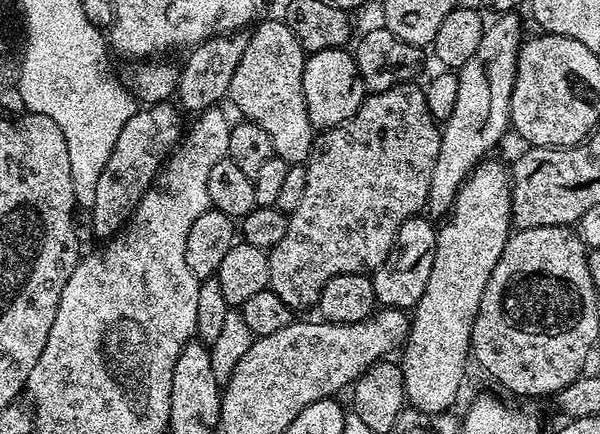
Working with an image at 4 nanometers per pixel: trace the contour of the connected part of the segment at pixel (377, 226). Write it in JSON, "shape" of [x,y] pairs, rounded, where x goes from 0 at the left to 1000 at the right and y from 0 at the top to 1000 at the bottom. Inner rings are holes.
{"shape":[[[678,187],[655,203],[645,203],[630,217],[615,217],[603,230],[600,249],[592,258],[592,267],[578,274],[570,290],[553,290],[548,300],[533,302],[523,316],[515,369],[508,382],[512,442],[505,442],[505,461],[498,461],[498,479],[492,479],[487,493],[482,495],[478,537],[472,541],[472,553],[465,553],[465,562],[458,562],[455,574],[447,578],[448,666],[455,668],[458,682],[465,682],[465,691],[472,691],[472,700],[478,700],[483,714],[490,719],[500,717],[500,705],[527,707],[532,682],[538,673],[538,654],[545,654],[545,645],[552,645],[552,636],[615,631],[633,618],[638,599],[645,599],[645,590],[655,578],[658,544],[665,535],[665,525],[672,525],[672,516],[680,502],[693,502],[710,482],[708,463],[718,433],[718,396],[725,396],[725,369],[732,369],[735,290],[718,267],[718,258],[712,258],[707,205],[700,196],[688,196],[695,194]]]}

